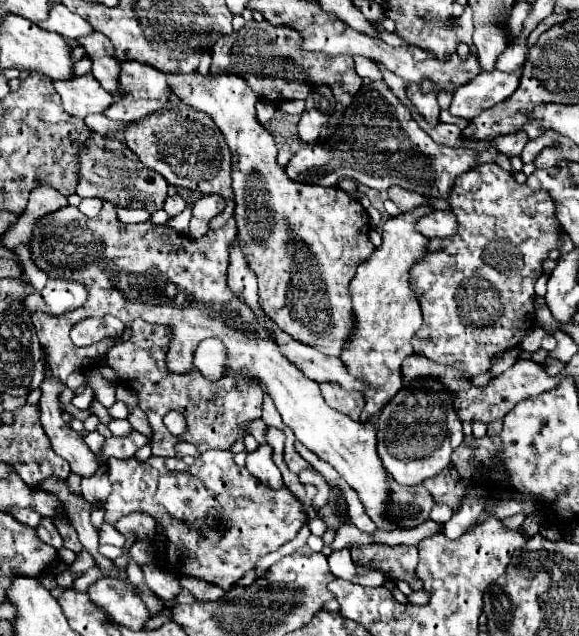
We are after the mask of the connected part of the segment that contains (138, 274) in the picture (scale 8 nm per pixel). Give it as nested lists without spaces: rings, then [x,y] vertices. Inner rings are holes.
[[[104,203],[100,215],[94,219],[86,219],[78,207],[72,205],[42,217],[34,227],[30,241],[34,265],[48,277],[84,281],[90,291],[86,305],[70,313],[56,317],[46,313],[32,315],[52,375],[66,381],[66,377],[76,371],[76,345],[70,341],[70,329],[76,325],[76,319],[114,315],[130,327],[130,323],[140,317],[146,323],[170,327],[172,335],[166,367],[170,373],[178,375],[194,369],[192,359],[198,343],[216,337],[226,347],[226,375],[238,373],[238,377],[264,385],[282,415],[282,421],[294,431],[296,439],[344,477],[358,493],[366,513],[378,529],[392,531],[396,525],[386,517],[388,475],[376,453],[376,429],[370,421],[352,421],[348,415],[332,409],[324,401],[318,383],[308,379],[282,355],[276,341],[272,341],[270,331],[266,331],[266,325],[258,325],[254,311],[228,287],[226,271],[234,239],[236,221],[232,217],[220,229],[210,229],[200,239],[188,239],[188,235],[180,235],[170,225],[154,225],[150,221],[122,223],[114,205],[108,203]]]

